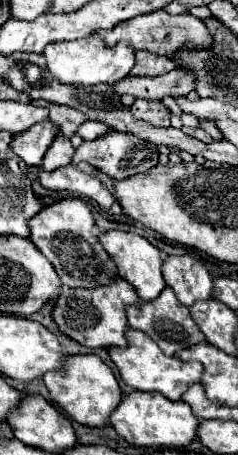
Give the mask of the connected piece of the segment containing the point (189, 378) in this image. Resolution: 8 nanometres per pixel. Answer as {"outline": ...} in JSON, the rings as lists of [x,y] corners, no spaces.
{"outline":[[[128,327],[126,331],[126,339],[128,345],[126,347],[110,347],[110,359],[114,361],[114,365],[118,367],[122,379],[126,385],[138,389],[138,391],[156,391],[162,393],[164,397],[178,401],[182,397],[182,393],[192,385],[192,383],[200,383],[202,377],[202,363],[196,361],[180,361],[178,357],[168,357],[160,351],[160,347],[142,331]]]}

